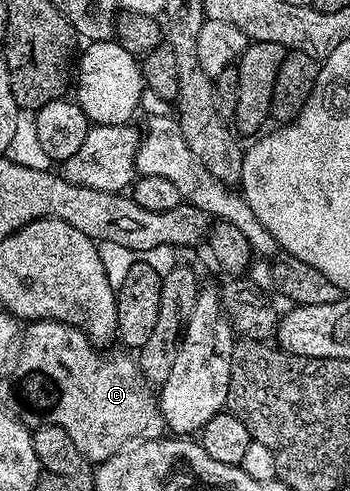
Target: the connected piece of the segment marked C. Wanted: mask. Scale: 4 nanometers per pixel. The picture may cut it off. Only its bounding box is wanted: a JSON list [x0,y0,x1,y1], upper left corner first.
[18,321,166,463]

